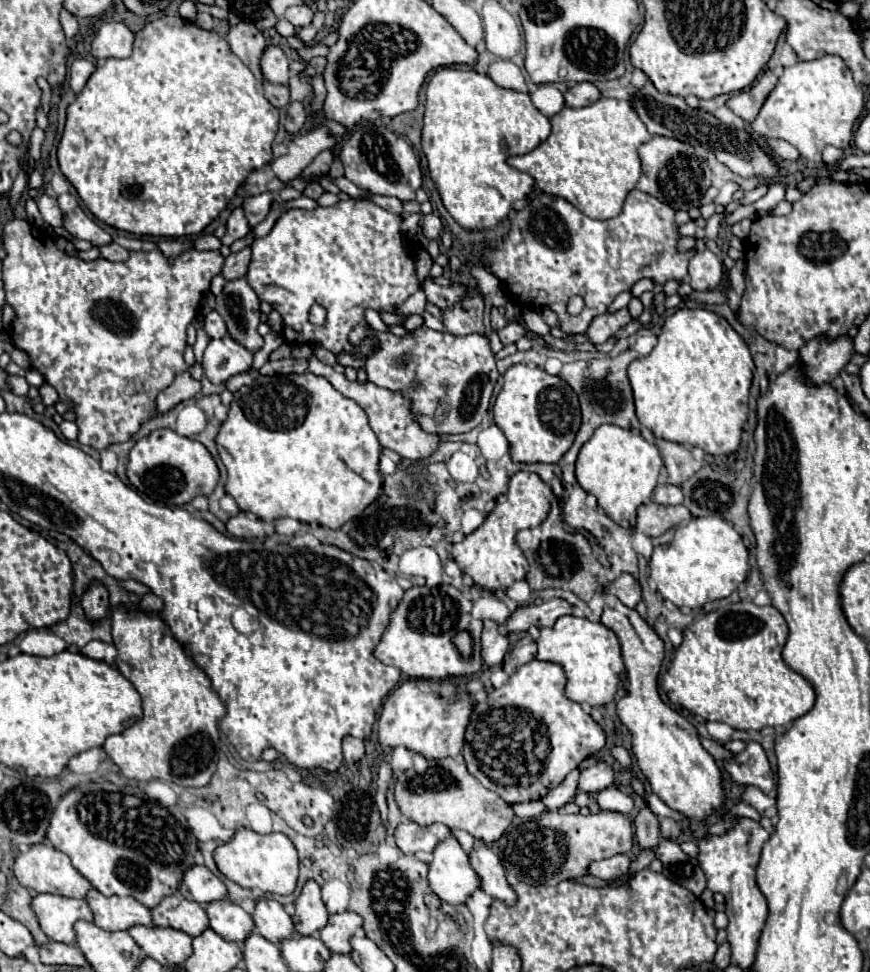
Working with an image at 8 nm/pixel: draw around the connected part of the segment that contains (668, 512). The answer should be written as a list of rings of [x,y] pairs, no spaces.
[[[656,502],[642,504],[638,508],[638,522],[636,532],[642,532],[646,536],[662,536],[668,528],[686,524],[692,518],[690,510],[686,506],[662,506]]]

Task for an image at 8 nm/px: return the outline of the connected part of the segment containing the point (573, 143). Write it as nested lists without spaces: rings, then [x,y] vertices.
[[[600,98],[586,108],[564,108],[550,122],[550,136],[532,152],[510,156],[508,164],[530,174],[542,192],[568,200],[590,218],[618,216],[626,194],[636,186],[642,172],[636,150],[652,138],[630,102]]]

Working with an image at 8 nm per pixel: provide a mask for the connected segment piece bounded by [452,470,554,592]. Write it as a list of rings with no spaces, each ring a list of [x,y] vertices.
[[[516,472],[510,478],[508,492],[498,500],[496,508],[486,516],[484,524],[472,534],[464,536],[460,544],[452,546],[452,558],[464,574],[468,574],[476,586],[486,590],[506,590],[516,580],[522,580],[528,572],[528,560],[516,542],[516,534],[522,528],[540,526],[550,510],[554,494],[550,486],[534,472]]]

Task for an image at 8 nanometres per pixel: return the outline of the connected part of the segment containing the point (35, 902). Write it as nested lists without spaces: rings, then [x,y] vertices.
[[[36,894],[32,898],[32,910],[38,916],[40,928],[50,940],[74,942],[74,922],[92,920],[92,912],[84,900],[66,898],[58,894]]]

